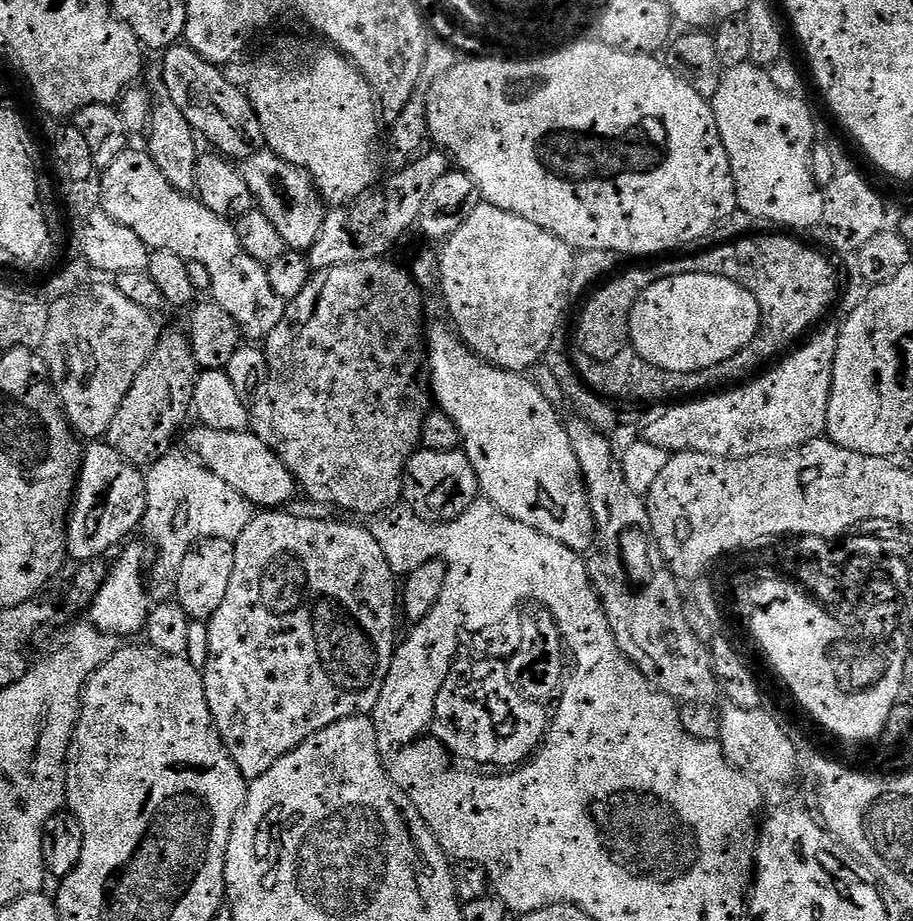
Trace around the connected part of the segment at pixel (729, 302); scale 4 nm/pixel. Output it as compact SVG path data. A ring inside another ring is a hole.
M678 274L670 278L653 280L640 292L640 297L632 300L632 313L628 338L631 347L641 356L644 364L653 364L662 370L674 370L678 374L690 374L718 366L726 358L734 358L758 334L760 311L758 302L750 290L730 278L714 274Z

